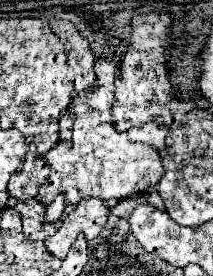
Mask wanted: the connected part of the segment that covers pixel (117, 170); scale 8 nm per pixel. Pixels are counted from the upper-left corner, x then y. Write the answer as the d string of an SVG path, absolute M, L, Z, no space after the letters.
M77 93L73 95L69 105L69 111L75 115L71 141L57 141L57 145L43 155L43 159L49 163L49 177L39 189L39 201L49 205L59 193L63 193L65 201L71 205L77 205L87 197L109 201L133 197L143 189L157 185L165 173L161 155L147 145L131 143L125 133L113 129L111 123L93 121L93 109L89 109L89 105L83 105L81 101L87 99Z

